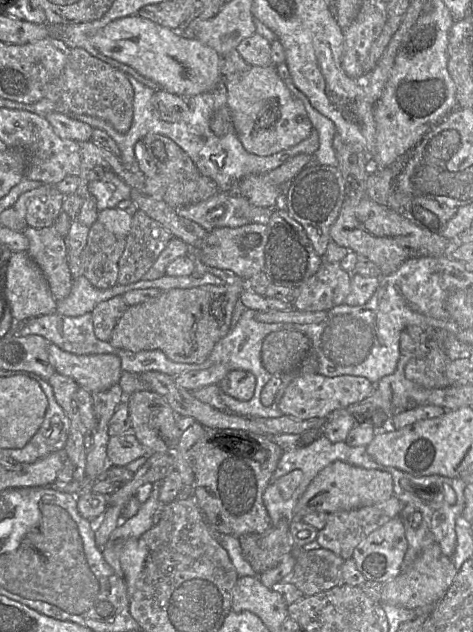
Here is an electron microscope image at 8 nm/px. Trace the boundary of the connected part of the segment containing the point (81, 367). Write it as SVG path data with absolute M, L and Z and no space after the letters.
M53 343L48 344L47 351L55 371L73 379L89 393L105 391L119 384L121 358L115 354L76 355Z

